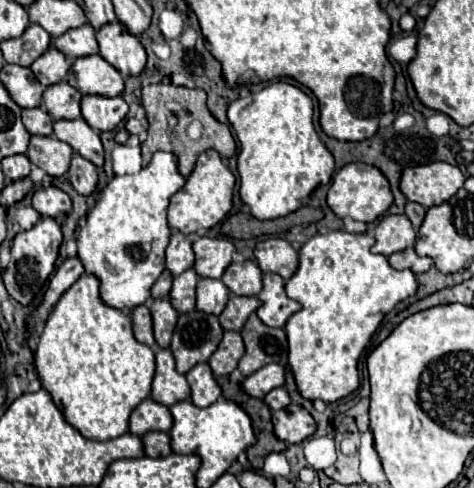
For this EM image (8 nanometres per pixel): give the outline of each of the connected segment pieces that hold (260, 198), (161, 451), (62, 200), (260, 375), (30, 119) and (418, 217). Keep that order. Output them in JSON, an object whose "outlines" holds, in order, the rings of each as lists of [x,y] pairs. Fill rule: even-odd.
{"outlines":[[[[282,80],[230,102],[228,120],[242,146],[238,154],[240,198],[250,206],[254,218],[272,220],[296,212],[316,186],[330,182],[334,156],[318,138],[312,118],[310,96]]],[[[146,432],[142,436],[142,442],[144,442],[144,452],[150,458],[160,458],[160,456],[172,454],[170,434],[166,434],[166,432]]],[[[40,188],[32,196],[32,206],[38,210],[40,216],[58,218],[62,214],[68,214],[72,210],[72,202],[68,194],[64,194],[60,188]]],[[[268,364],[260,368],[256,374],[244,378],[244,390],[254,398],[264,398],[270,390],[282,386],[286,380],[286,370],[280,364]]],[[[44,108],[22,110],[22,124],[30,132],[30,136],[52,136],[52,118],[44,114]]],[[[408,202],[408,204],[406,204],[406,216],[408,216],[408,220],[412,222],[412,226],[418,230],[420,224],[422,224],[422,220],[424,220],[424,216],[426,216],[426,208],[422,208],[422,206],[416,204],[416,202]]]]}

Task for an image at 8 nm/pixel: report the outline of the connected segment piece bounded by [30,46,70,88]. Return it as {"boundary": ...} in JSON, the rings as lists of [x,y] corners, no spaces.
{"boundary":[[[50,46],[48,54],[42,54],[30,68],[32,68],[36,80],[44,88],[48,88],[52,84],[66,80],[66,74],[70,70],[70,62],[68,62],[68,58],[64,58],[64,54],[56,54],[56,50],[52,50],[52,46]]]}

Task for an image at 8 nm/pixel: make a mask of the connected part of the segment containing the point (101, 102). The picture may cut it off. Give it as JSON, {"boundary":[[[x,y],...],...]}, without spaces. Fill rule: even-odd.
{"boundary":[[[84,96],[80,102],[82,116],[98,132],[114,130],[124,116],[128,114],[128,104],[122,96],[116,98],[100,98],[100,96]]]}

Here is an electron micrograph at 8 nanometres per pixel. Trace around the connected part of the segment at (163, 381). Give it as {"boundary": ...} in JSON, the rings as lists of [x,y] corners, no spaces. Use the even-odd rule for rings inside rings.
{"boundary":[[[162,348],[156,354],[156,374],[152,382],[152,400],[172,406],[190,396],[190,386],[184,374],[174,366],[174,356],[170,348]]]}

